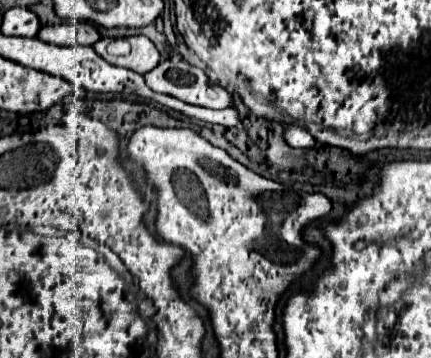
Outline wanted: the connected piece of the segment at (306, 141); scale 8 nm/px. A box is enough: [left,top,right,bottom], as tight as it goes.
[283,125,315,147]

